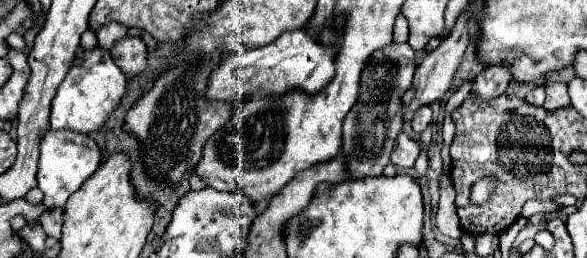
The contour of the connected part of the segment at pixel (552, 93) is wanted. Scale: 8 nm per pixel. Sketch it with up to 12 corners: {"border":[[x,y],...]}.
{"border":[[546,84],[546,110],[570,106],[566,84]]}

